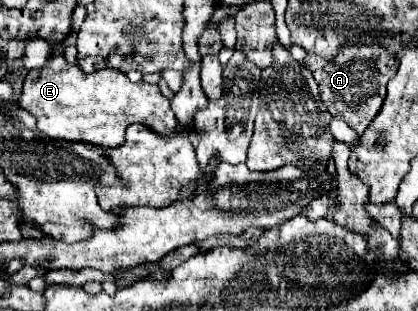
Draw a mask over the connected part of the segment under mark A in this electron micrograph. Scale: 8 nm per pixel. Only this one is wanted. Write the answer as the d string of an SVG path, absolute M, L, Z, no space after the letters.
M343 44L333 60L307 54L305 66L319 82L319 94L327 110L343 118L357 134L363 134L385 100L385 88L393 76L391 68L397 68L399 60L383 44Z

